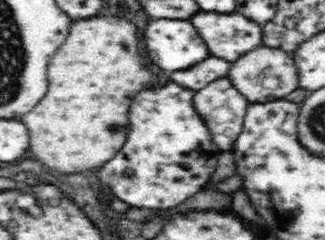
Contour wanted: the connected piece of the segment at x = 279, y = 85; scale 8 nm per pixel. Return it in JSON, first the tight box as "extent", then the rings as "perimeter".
{"extent":[229,48,297,103],"perimeter":[[[253,48],[235,62],[231,62],[229,70],[229,80],[231,84],[249,100],[249,102],[263,103],[265,100],[277,100],[283,98],[285,94],[293,92],[297,86],[297,76],[295,76],[295,64],[291,64],[291,56],[279,48]]]}

